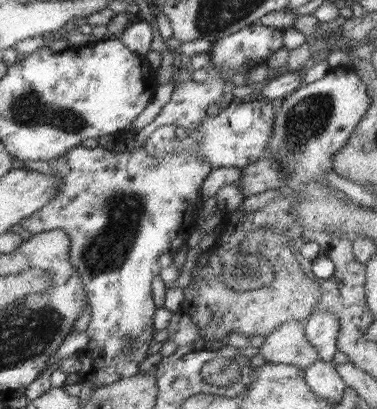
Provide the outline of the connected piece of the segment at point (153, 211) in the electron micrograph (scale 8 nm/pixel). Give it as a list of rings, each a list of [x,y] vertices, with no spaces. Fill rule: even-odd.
[[[210,74],[207,81],[180,82],[175,85],[169,102],[163,106],[160,113],[145,128],[131,132],[127,136],[125,146],[113,146],[112,149],[77,147],[68,150],[63,156],[53,160],[37,160],[25,162],[24,169],[45,175],[59,177],[59,192],[51,197],[49,204],[37,210],[32,216],[20,223],[21,230],[27,230],[33,235],[52,230],[66,232],[71,242],[69,261],[81,275],[83,284],[88,292],[88,304],[91,311],[91,322],[86,334],[89,337],[88,345],[78,354],[84,363],[78,373],[81,380],[91,381],[98,388],[103,385],[113,384],[115,381],[138,375],[143,372],[139,363],[147,355],[147,351],[154,342],[153,316],[158,309],[153,303],[151,284],[153,278],[160,272],[157,258],[166,253],[177,254],[188,241],[190,236],[199,228],[201,222],[200,203],[202,194],[200,189],[207,176],[211,173],[212,166],[203,163],[198,156],[188,152],[174,152],[162,159],[151,156],[145,152],[144,144],[149,135],[160,126],[176,124],[177,126],[194,131],[198,124],[207,117],[207,106],[218,104],[222,107],[231,98],[230,79],[225,75]],[[134,342],[134,352],[125,353],[126,344]]]

